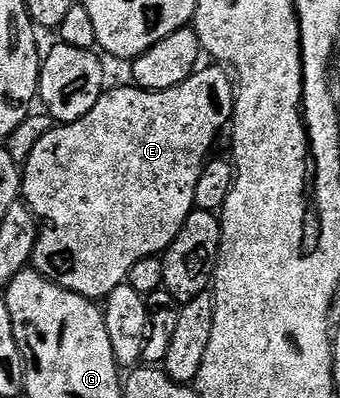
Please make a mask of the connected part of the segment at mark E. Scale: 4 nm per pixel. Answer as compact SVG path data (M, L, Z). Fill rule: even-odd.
M203 65L193 74L190 74L188 80L184 80L167 90L148 91L133 84L118 86L115 90L107 89L96 106L82 119L66 125L55 125L53 127L55 130L48 131L31 148L26 162L24 158L21 197L31 212L34 213L35 218L40 220L40 233L37 242L34 243L33 269L43 274L48 281L57 282L66 290L71 290L91 300L105 300L114 288L129 279L132 268L136 268L136 264L140 264L140 260L161 255L172 244L172 240L178 235L180 228L196 208L194 204L196 180L200 180L200 172L211 153L209 150L214 146L214 137L225 126L227 129L228 123L234 116L235 83L232 81L231 75L221 65L209 65Z

